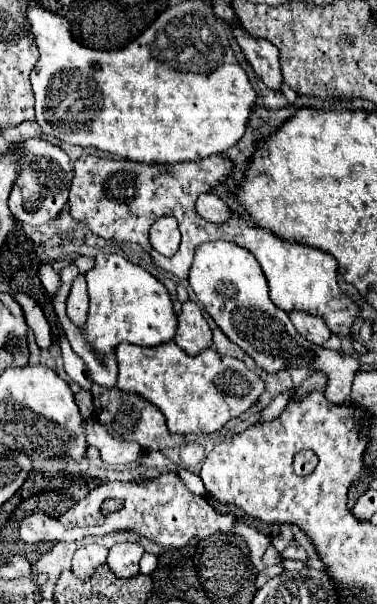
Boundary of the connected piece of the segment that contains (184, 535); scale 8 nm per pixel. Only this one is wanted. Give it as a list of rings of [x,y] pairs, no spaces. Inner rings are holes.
[[[164,471],[156,479],[142,481],[108,481],[92,489],[82,501],[70,507],[58,519],[38,511],[28,515],[20,525],[24,543],[38,541],[80,541],[90,535],[110,535],[116,531],[132,531],[164,549],[182,549],[192,537],[204,539],[212,533],[234,533],[236,517],[218,513],[204,497],[188,491],[186,483],[172,471]]]

